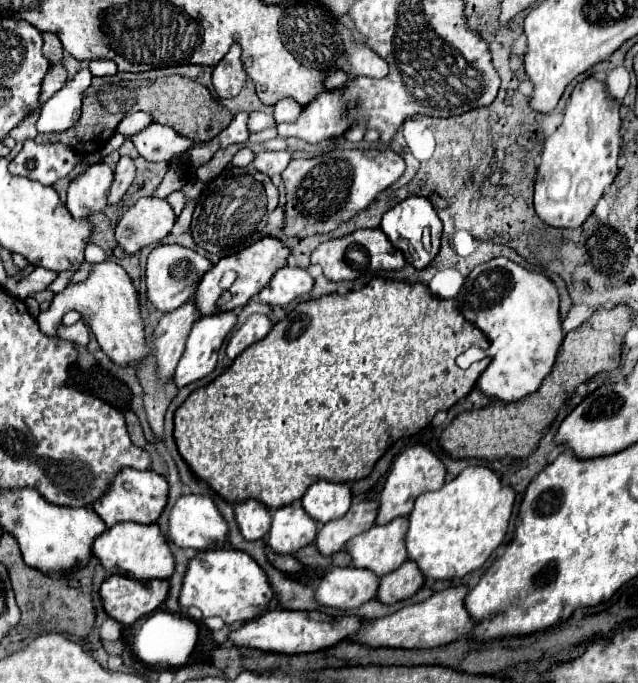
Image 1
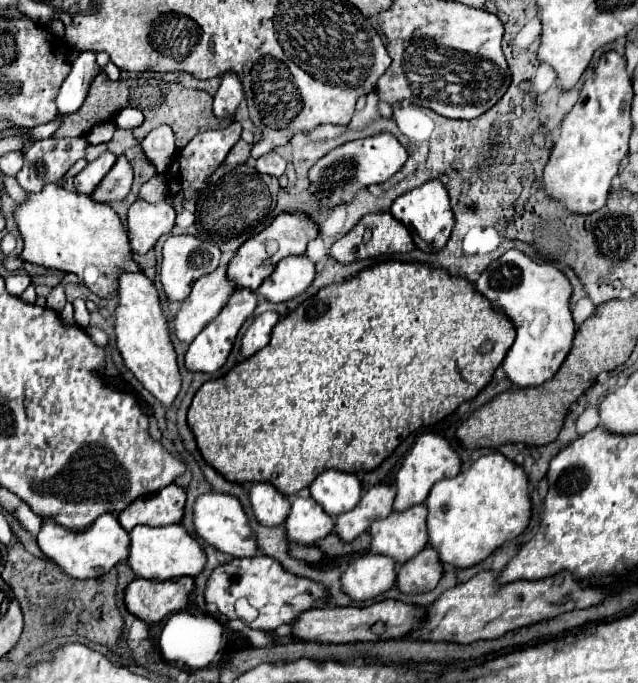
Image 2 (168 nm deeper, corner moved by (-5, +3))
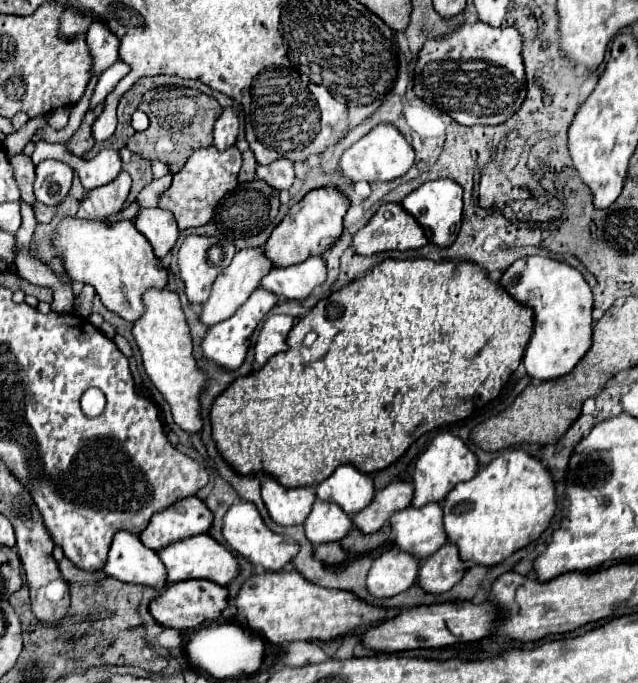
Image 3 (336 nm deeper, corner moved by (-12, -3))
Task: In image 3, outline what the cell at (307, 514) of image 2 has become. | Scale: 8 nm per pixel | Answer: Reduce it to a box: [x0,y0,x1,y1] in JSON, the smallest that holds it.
[304,502,352,546]

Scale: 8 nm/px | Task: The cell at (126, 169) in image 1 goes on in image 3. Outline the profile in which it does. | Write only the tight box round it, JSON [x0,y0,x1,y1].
[78,172,132,220]

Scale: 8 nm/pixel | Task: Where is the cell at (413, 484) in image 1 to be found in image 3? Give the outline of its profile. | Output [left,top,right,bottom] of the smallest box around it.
[412,432,478,508]

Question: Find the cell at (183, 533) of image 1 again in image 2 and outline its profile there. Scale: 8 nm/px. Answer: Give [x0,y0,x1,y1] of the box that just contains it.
[193,492,257,558]

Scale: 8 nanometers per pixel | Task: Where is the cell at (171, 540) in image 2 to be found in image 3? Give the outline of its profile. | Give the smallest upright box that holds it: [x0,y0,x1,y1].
[158,534,240,586]

